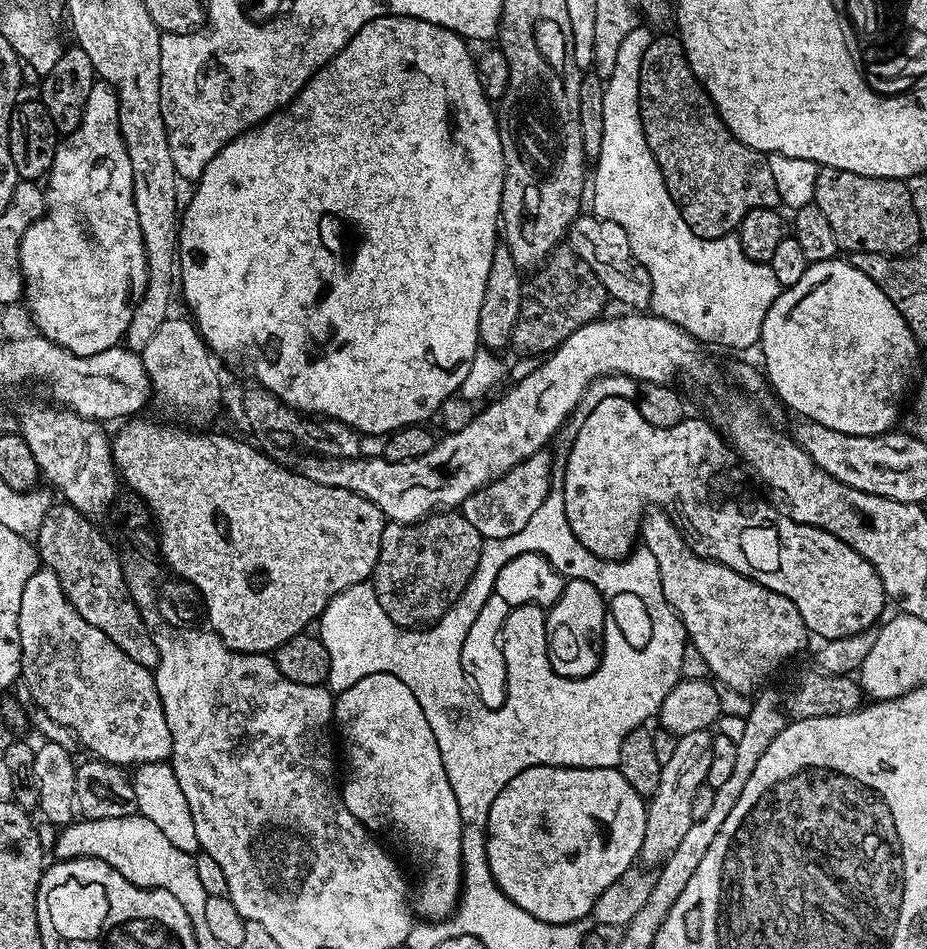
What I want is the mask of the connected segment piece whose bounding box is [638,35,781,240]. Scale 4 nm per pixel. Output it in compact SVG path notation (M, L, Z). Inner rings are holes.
M657 35L647 47L641 60L638 102L644 137L650 146L650 154L654 154L654 162L658 162L658 170L662 170L666 190L678 206L682 218L699 236L708 240L727 236L739 229L742 218L746 218L750 210L781 207L767 155L734 138L731 130L724 125L703 84L698 82L694 70L690 70L684 47L675 35Z

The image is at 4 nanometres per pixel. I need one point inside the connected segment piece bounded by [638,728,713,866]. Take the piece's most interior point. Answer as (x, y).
(670, 808)

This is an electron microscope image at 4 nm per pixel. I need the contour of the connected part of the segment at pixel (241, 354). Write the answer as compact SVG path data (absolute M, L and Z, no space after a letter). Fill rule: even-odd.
M383 16L374 18L354 38L350 38L348 45L337 54L328 64L319 70L304 83L304 88L287 106L268 116L260 124L247 128L238 134L204 167L200 179L195 181L196 193L188 205L183 205L182 215L178 220L178 288L184 291L184 300L188 303L191 319L200 331L200 337L212 351L213 357L225 369L233 368L249 381L260 387L270 390L283 404L301 414L319 414L329 420L342 422L346 427L366 435L388 436L397 432L399 428L410 428L423 425L433 415L439 413L440 407L446 401L453 399L459 393L466 374L470 371L474 354L480 344L478 334L478 310L482 310L482 294L486 294L486 277L490 275L490 258L494 258L494 250L498 246L498 225L500 224L500 203L504 189L504 155L500 141L500 127L496 124L496 112L493 101L489 100L480 81L476 69L474 52L470 49L469 41L457 32L446 30L434 22L419 20L413 16Z

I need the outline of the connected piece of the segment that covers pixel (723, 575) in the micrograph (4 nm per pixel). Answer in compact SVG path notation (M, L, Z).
M648 510L643 513L638 524L638 536L643 547L654 554L654 562L658 562L658 574L662 582L662 594L666 594L666 602L678 614L684 627L687 643L706 658L709 673L721 685L725 684L732 692L752 692L783 660L788 660L807 640L810 640L808 628L802 622L802 614L798 614L798 606L790 602L782 594L754 582L749 576L738 574L716 560L702 558L684 539L671 515L664 510Z

